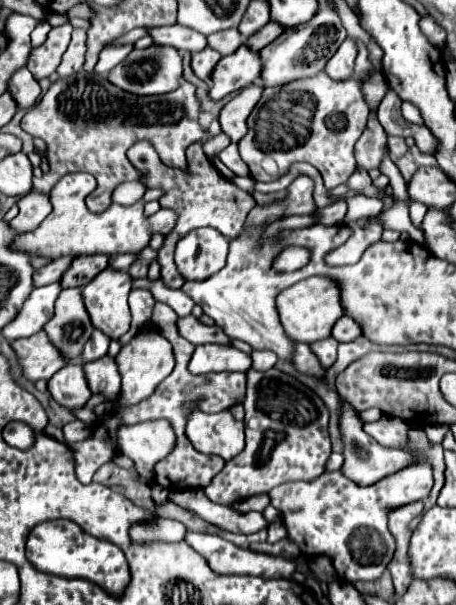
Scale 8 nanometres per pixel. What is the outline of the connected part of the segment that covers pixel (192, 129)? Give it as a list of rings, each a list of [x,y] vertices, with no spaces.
[[[79,71],[71,77],[57,79],[21,121],[21,127],[31,137],[43,139],[47,145],[49,171],[33,183],[33,189],[49,193],[67,173],[91,173],[97,179],[97,189],[87,197],[87,207],[89,211],[99,213],[111,205],[111,193],[119,183],[135,181],[139,177],[139,171],[135,171],[125,157],[127,149],[137,141],[149,141],[167,167],[185,171],[187,145],[207,137],[207,131],[199,125],[197,117],[199,101],[195,97],[195,87],[187,81],[181,81],[177,91],[139,97],[113,87],[113,83],[99,73]]]

